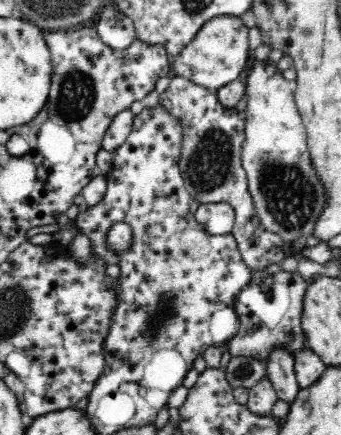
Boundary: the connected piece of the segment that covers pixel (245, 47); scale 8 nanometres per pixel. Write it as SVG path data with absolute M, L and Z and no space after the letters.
M225 16L208 21L194 40L175 57L173 66L176 76L184 77L200 88L217 91L246 75L250 51L249 29L240 18Z

